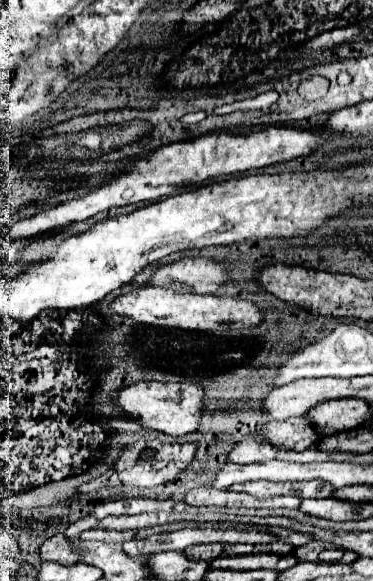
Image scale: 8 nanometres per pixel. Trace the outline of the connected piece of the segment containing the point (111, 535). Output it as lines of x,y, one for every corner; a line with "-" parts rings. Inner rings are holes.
86,530
80,534
80,540
102,540
102,542
112,542
112,544
122,544
126,540
136,538
136,530
128,532
116,532
116,530

